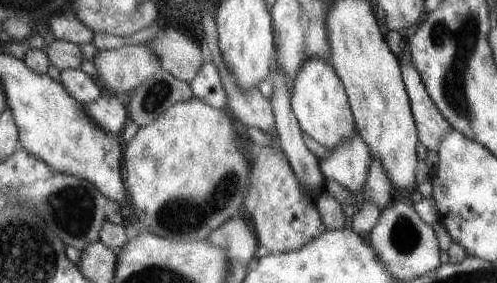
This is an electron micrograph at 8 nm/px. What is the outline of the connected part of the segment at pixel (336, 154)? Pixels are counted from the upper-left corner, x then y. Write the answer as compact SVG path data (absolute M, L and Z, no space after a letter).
M356 131L352 138L338 145L318 162L325 179L337 181L351 193L351 203L341 203L348 224L359 211L362 201L365 201L362 200L362 191L372 161L369 148Z

